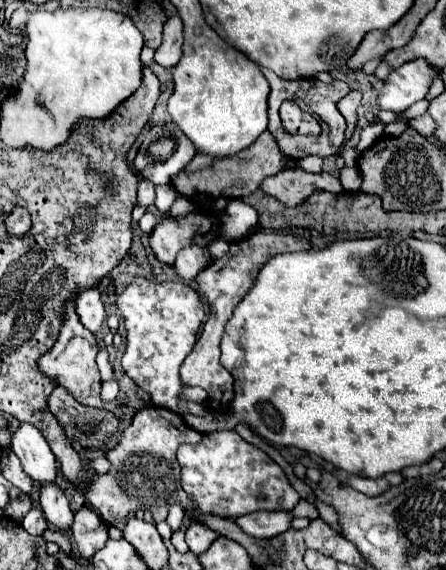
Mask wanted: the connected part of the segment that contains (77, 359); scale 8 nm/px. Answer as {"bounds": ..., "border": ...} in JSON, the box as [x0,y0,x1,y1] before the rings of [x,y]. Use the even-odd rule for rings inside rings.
{"bounds":[38,299,122,411],"border":[[[68,299],[64,303],[64,321],[62,321],[60,337],[54,343],[54,347],[46,355],[42,355],[38,365],[44,373],[54,375],[58,379],[58,385],[64,387],[78,403],[96,405],[96,407],[104,407],[104,409],[110,411],[110,409],[116,409],[122,403],[122,399],[116,399],[114,403],[104,403],[100,399],[102,381],[100,381],[100,373],[98,373],[98,367],[96,367],[96,353],[98,353],[98,347],[96,347],[94,335],[80,323],[80,319],[74,311],[74,301]]]}

